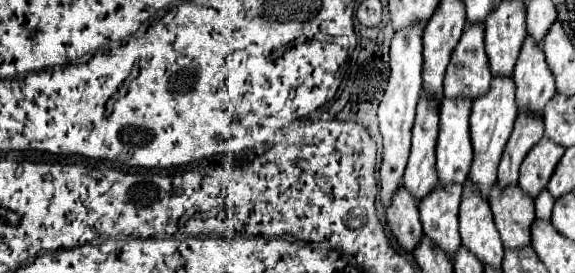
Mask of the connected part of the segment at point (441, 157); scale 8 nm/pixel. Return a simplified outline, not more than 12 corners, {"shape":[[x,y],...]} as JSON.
{"shape":[[443,99],[439,185],[463,185],[471,165],[469,103]]}

